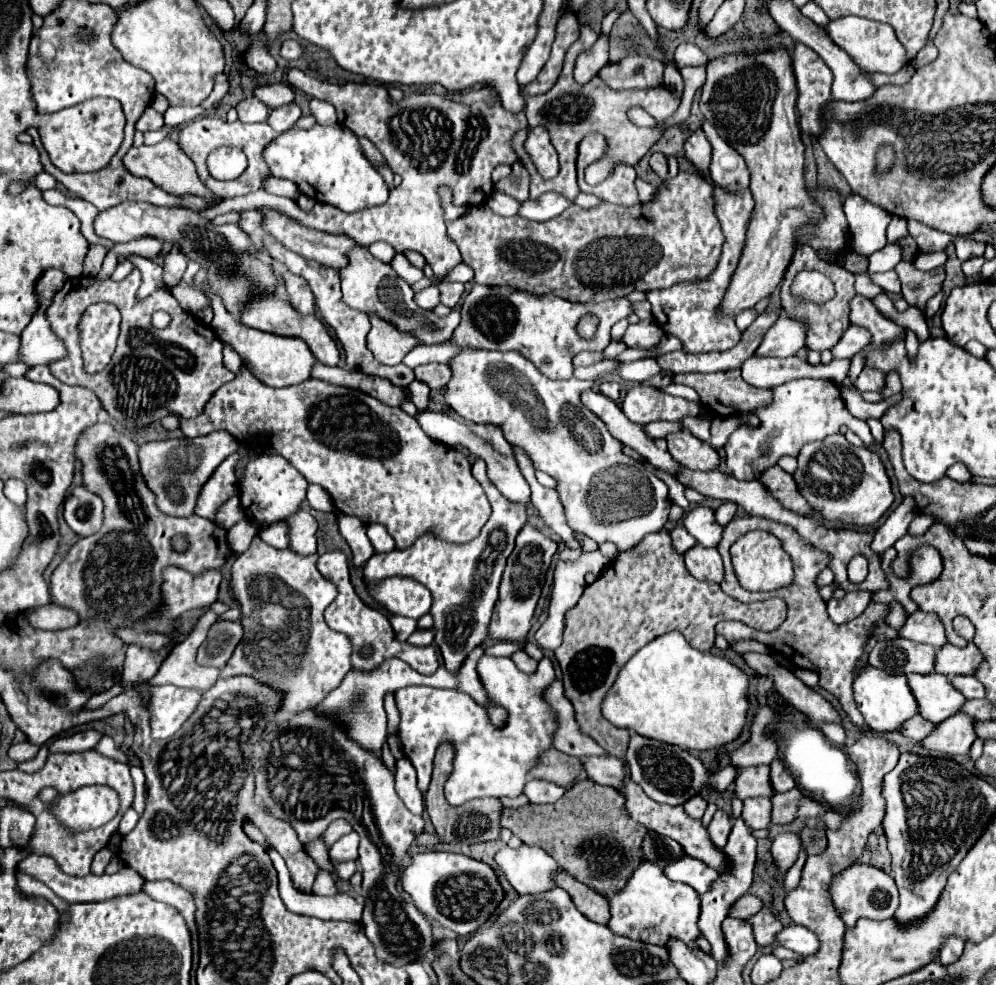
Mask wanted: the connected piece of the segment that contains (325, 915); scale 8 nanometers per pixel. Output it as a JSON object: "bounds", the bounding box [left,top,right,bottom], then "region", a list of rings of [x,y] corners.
{"bounds":[268,849,362,922],"region":[[[268,849],[268,854],[277,871],[278,890],[286,908],[296,914],[314,916],[320,920],[346,920],[360,922],[362,904],[356,902],[350,894],[334,894],[334,896],[318,896],[312,892],[302,892],[294,888],[290,880],[290,872],[284,859],[276,850]]]}

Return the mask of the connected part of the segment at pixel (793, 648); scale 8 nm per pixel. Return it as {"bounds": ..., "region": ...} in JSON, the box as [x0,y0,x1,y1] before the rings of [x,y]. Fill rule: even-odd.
{"bounds":[716,516,886,730],"region":[[[744,516],[744,518],[734,518],[732,522],[728,522],[724,526],[724,532],[722,532],[722,540],[718,542],[718,552],[724,560],[724,580],[720,582],[720,588],[740,600],[740,602],[752,602],[752,600],[766,600],[766,598],[772,598],[772,596],[778,596],[786,602],[788,606],[788,616],[786,616],[786,622],[772,630],[772,632],[760,632],[760,630],[754,630],[746,624],[718,624],[716,626],[716,634],[722,634],[728,644],[732,646],[734,642],[740,642],[740,640],[758,640],[762,644],[766,644],[768,648],[774,648],[774,652],[780,652],[792,666],[798,666],[798,668],[806,668],[806,670],[812,670],[820,676],[820,686],[826,688],[828,692],[832,692],[842,708],[846,710],[846,714],[850,716],[850,720],[858,726],[858,728],[864,728],[868,730],[868,726],[864,724],[860,712],[856,710],[856,704],[852,700],[852,680],[856,678],[856,662],[858,658],[862,656],[862,650],[864,650],[864,644],[872,632],[872,626],[878,622],[878,620],[884,620],[884,612],[886,612],[886,606],[884,604],[874,604],[870,602],[868,608],[864,610],[862,614],[862,620],[852,620],[848,624],[834,624],[830,622],[828,614],[826,614],[826,602],[822,602],[822,598],[818,596],[818,586],[816,586],[816,576],[828,566],[828,554],[808,546],[804,540],[800,540],[800,536],[796,536],[796,532],[792,528],[788,528],[786,524],[780,524],[780,522],[772,522],[772,520],[764,520],[764,518],[754,518],[754,516]],[[748,530],[766,530],[770,534],[774,534],[782,544],[784,544],[784,550],[788,552],[788,556],[792,558],[792,566],[794,566],[794,580],[790,586],[786,588],[780,588],[780,590],[772,590],[772,592],[748,592],[744,588],[740,588],[734,572],[732,572],[732,564],[730,564],[730,546],[734,544],[734,540],[742,534],[742,532],[748,532]]]}

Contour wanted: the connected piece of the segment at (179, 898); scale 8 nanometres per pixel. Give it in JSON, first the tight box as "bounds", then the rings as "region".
{"bounds":[142,880,198,944],"region":[[[146,880],[142,890],[150,898],[154,898],[154,900],[160,900],[164,904],[174,906],[182,914],[182,918],[186,920],[186,924],[190,926],[190,930],[192,930],[192,942],[194,944],[198,942],[196,924],[194,924],[194,900],[192,900],[190,892],[186,892],[182,886],[178,886],[178,884],[170,882],[170,880]]]}

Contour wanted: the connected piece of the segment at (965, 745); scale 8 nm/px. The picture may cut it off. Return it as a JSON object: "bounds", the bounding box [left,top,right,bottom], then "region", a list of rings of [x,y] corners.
{"bounds":[920,712,976,754],"region":[[[962,712],[936,724],[936,728],[920,742],[922,748],[940,754],[968,754],[976,734],[972,734],[972,718]]]}

